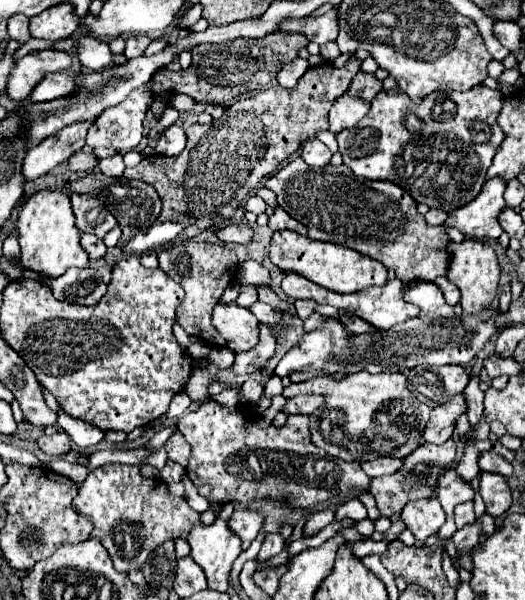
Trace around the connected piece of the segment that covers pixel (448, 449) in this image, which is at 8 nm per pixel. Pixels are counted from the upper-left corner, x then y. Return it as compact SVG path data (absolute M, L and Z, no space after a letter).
M447 440L443 444L429 444L425 442L423 448L417 450L417 458L409 456L403 460L403 468L395 474L383 476L383 478L373 478L371 480L371 494L377 502L379 514L381 516L393 516L399 514L399 510L403 510L403 506L407 502L419 500L419 498L433 498L437 496L437 488L439 488L439 476L453 466L453 458L455 458L455 444L453 440Z

